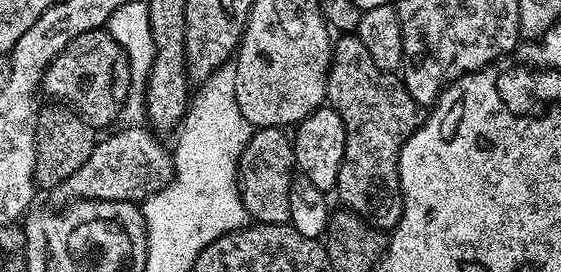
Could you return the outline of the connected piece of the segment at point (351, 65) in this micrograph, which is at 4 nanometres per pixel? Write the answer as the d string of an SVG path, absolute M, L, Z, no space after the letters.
M356 35L349 37L337 37L333 47L333 57L329 61L329 78L325 84L325 95L327 98L328 108L333 109L339 115L339 119L343 119L345 124L345 150L343 151L343 163L339 167L339 179L335 196L341 200L340 204L346 209L350 209L355 215L359 215L370 225L374 225L376 229L382 231L392 231L396 225L401 222L401 212L403 211L403 203L401 202L401 180L399 179L399 159L401 158L401 147L407 143L407 139L414 131L421 128L423 124L423 106L415 103L415 99L411 99L411 95L407 91L407 87L402 83L400 76L396 72L388 69L380 69L375 67L375 59L371 59L371 55L367 55L367 47L363 47L363 43Z

